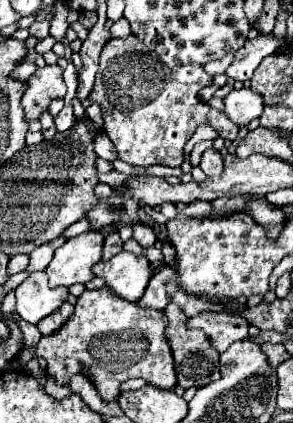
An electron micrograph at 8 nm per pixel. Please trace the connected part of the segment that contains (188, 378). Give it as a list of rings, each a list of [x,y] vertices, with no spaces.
[[[170,303],[164,313],[168,315],[168,325],[166,325],[166,339],[172,347],[174,353],[174,367],[176,367],[176,377],[178,377],[178,385],[188,389],[188,387],[204,387],[216,379],[220,379],[220,353],[210,345],[210,339],[200,333],[200,329],[186,329],[186,315],[182,313],[182,309],[174,303]]]

